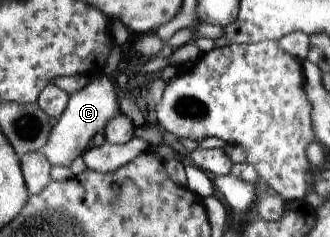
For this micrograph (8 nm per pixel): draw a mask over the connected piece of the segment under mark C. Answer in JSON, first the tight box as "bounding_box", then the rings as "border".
{"bounding_box":[42,76,120,167],"border":[[[105,76],[95,79],[81,90],[69,96],[69,102],[62,117],[55,121],[50,138],[42,149],[51,166],[70,167],[88,148],[90,141],[120,114],[116,94],[112,90],[110,79]]]}

